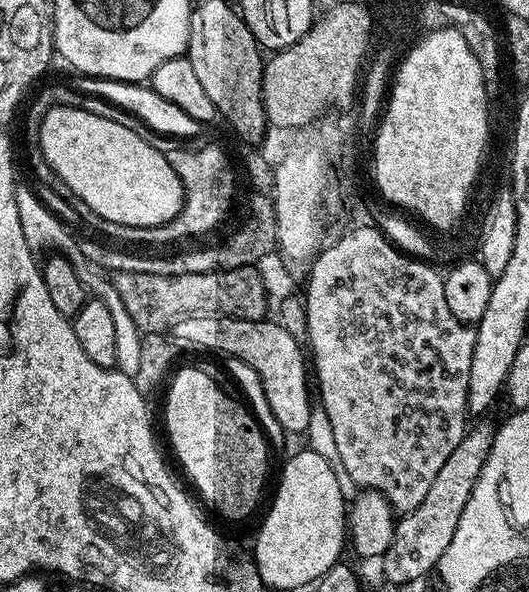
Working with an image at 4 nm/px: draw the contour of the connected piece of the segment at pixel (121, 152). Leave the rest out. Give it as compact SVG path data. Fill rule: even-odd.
M51 106L40 124L39 146L48 164L72 188L88 208L112 224L125 226L164 226L182 211L182 185L180 176L172 168L169 157L155 148L153 141L141 139L129 128L115 120L104 119L75 106Z

